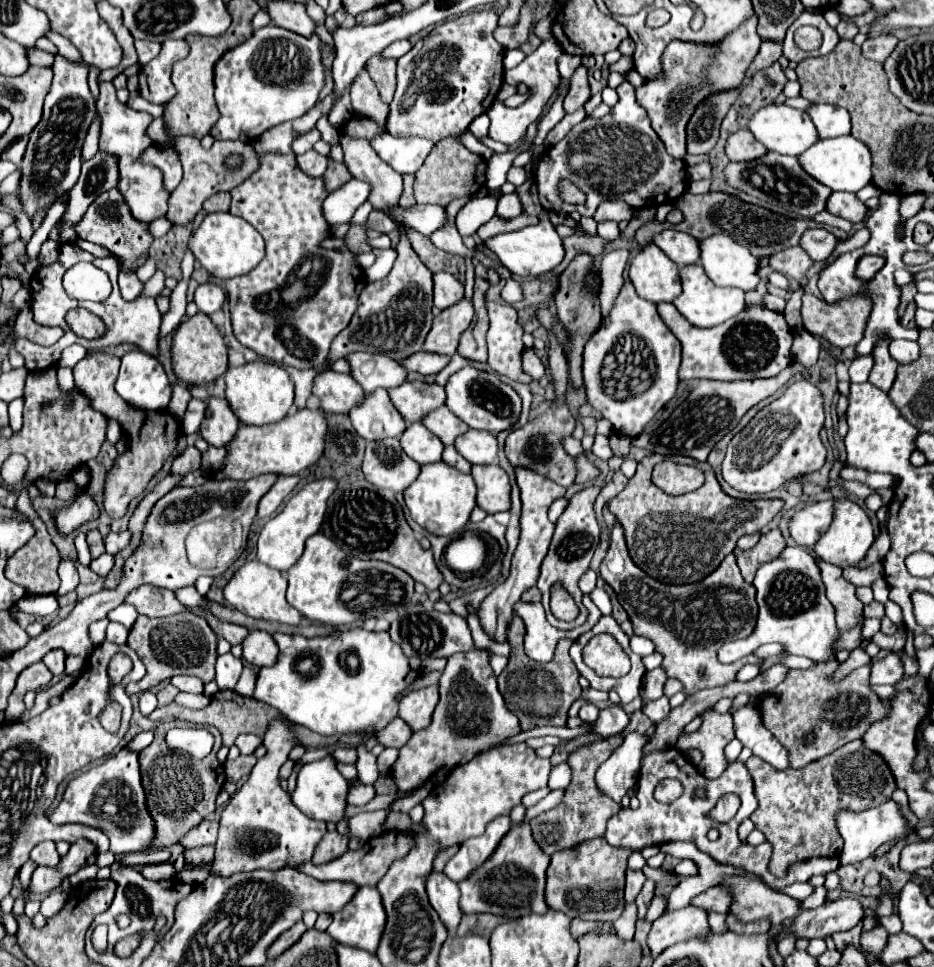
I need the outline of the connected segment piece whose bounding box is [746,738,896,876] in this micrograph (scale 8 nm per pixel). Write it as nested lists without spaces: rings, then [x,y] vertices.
[[[860,738],[798,770],[776,770],[764,764],[764,760],[758,760],[758,756],[750,756],[746,768],[754,780],[754,796],[758,800],[758,808],[750,820],[772,844],[772,860],[768,866],[774,876],[786,876],[790,864],[800,860],[838,856],[842,852],[840,834],[836,832],[838,808],[872,808],[890,800],[896,790],[896,780],[892,780],[888,764],[884,764],[876,752],[868,752]]]

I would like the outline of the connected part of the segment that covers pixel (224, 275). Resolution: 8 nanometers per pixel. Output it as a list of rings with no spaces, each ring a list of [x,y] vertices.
[[[214,212],[206,214],[200,228],[194,232],[190,240],[190,250],[194,252],[196,260],[218,280],[230,280],[230,276],[244,276],[260,264],[264,258],[264,238],[254,232],[254,228],[240,220],[238,216],[232,216],[230,212]]]

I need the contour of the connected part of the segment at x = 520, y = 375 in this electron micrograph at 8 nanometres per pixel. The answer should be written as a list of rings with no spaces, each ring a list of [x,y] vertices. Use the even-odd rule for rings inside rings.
[[[486,302],[490,316],[488,330],[488,366],[514,382],[530,384],[532,376],[522,370],[524,328],[518,324],[516,308],[498,302]]]

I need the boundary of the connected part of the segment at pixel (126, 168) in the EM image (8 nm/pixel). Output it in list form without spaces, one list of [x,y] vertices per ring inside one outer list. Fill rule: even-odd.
[[[112,82],[100,84],[100,96],[98,96],[98,116],[102,120],[100,130],[100,150],[116,156],[120,160],[120,180],[118,190],[122,192],[132,216],[140,222],[152,222],[156,218],[162,218],[168,210],[168,192],[162,188],[162,172],[154,166],[146,166],[140,162],[142,150],[146,150],[152,142],[146,136],[146,128],[152,122],[152,116],[148,112],[136,112],[130,106],[118,102],[116,88]]]

